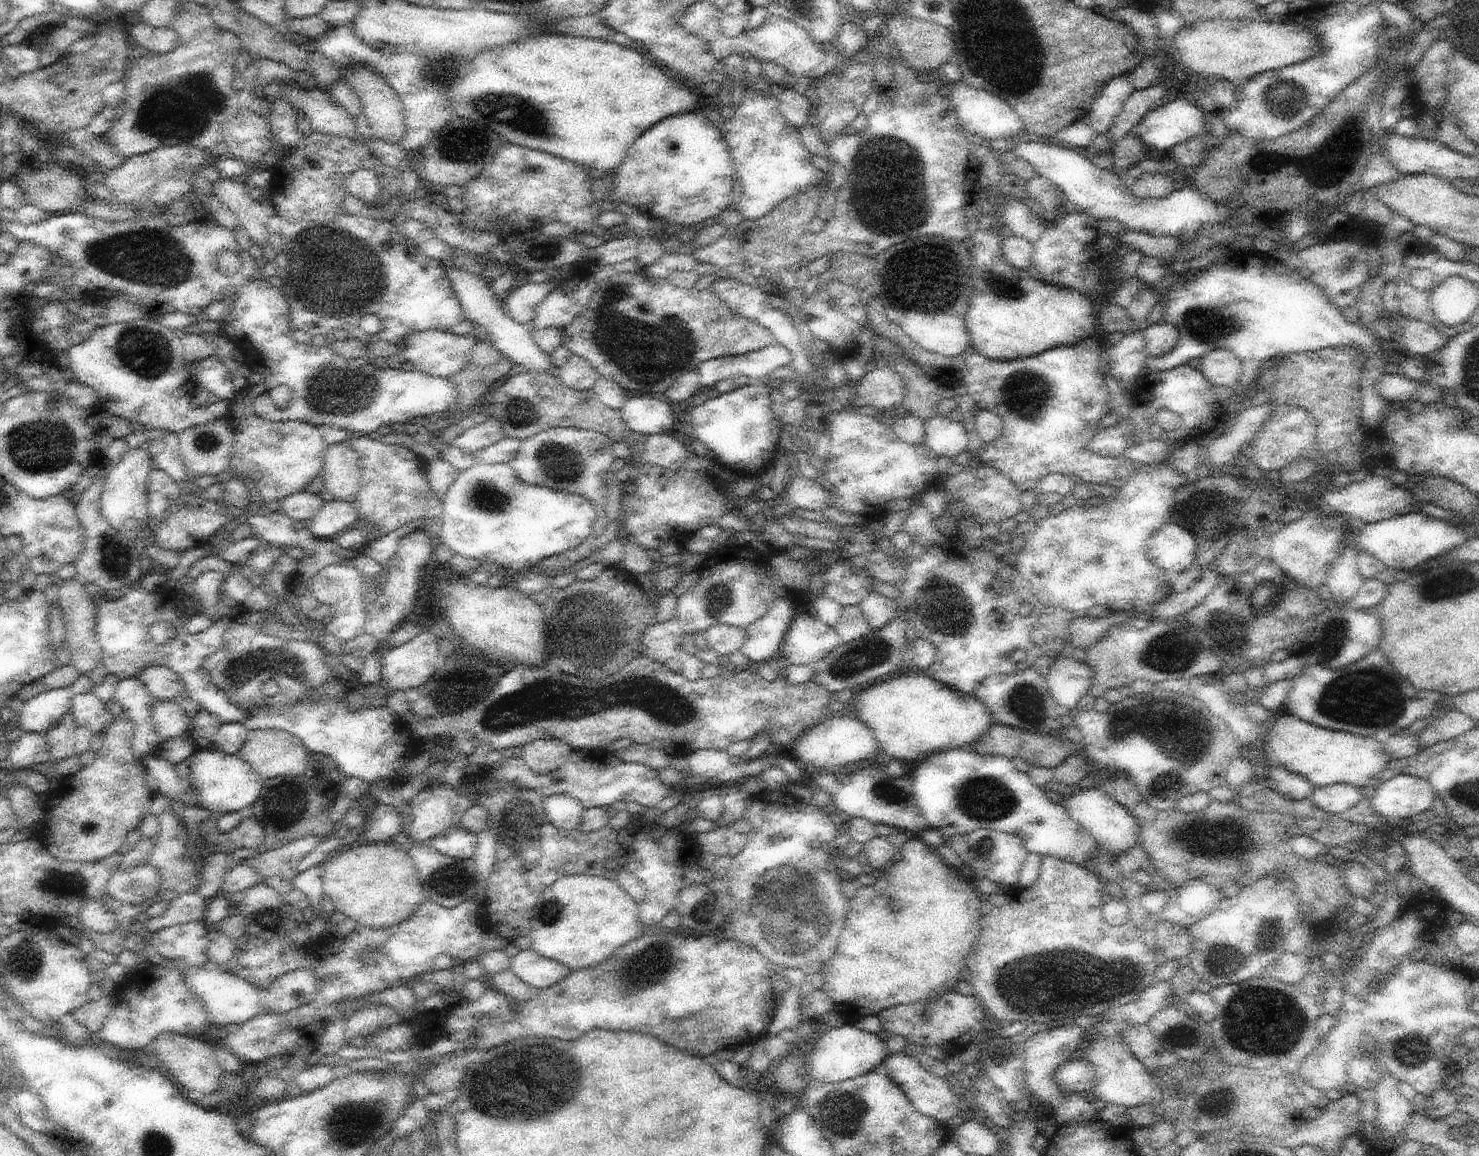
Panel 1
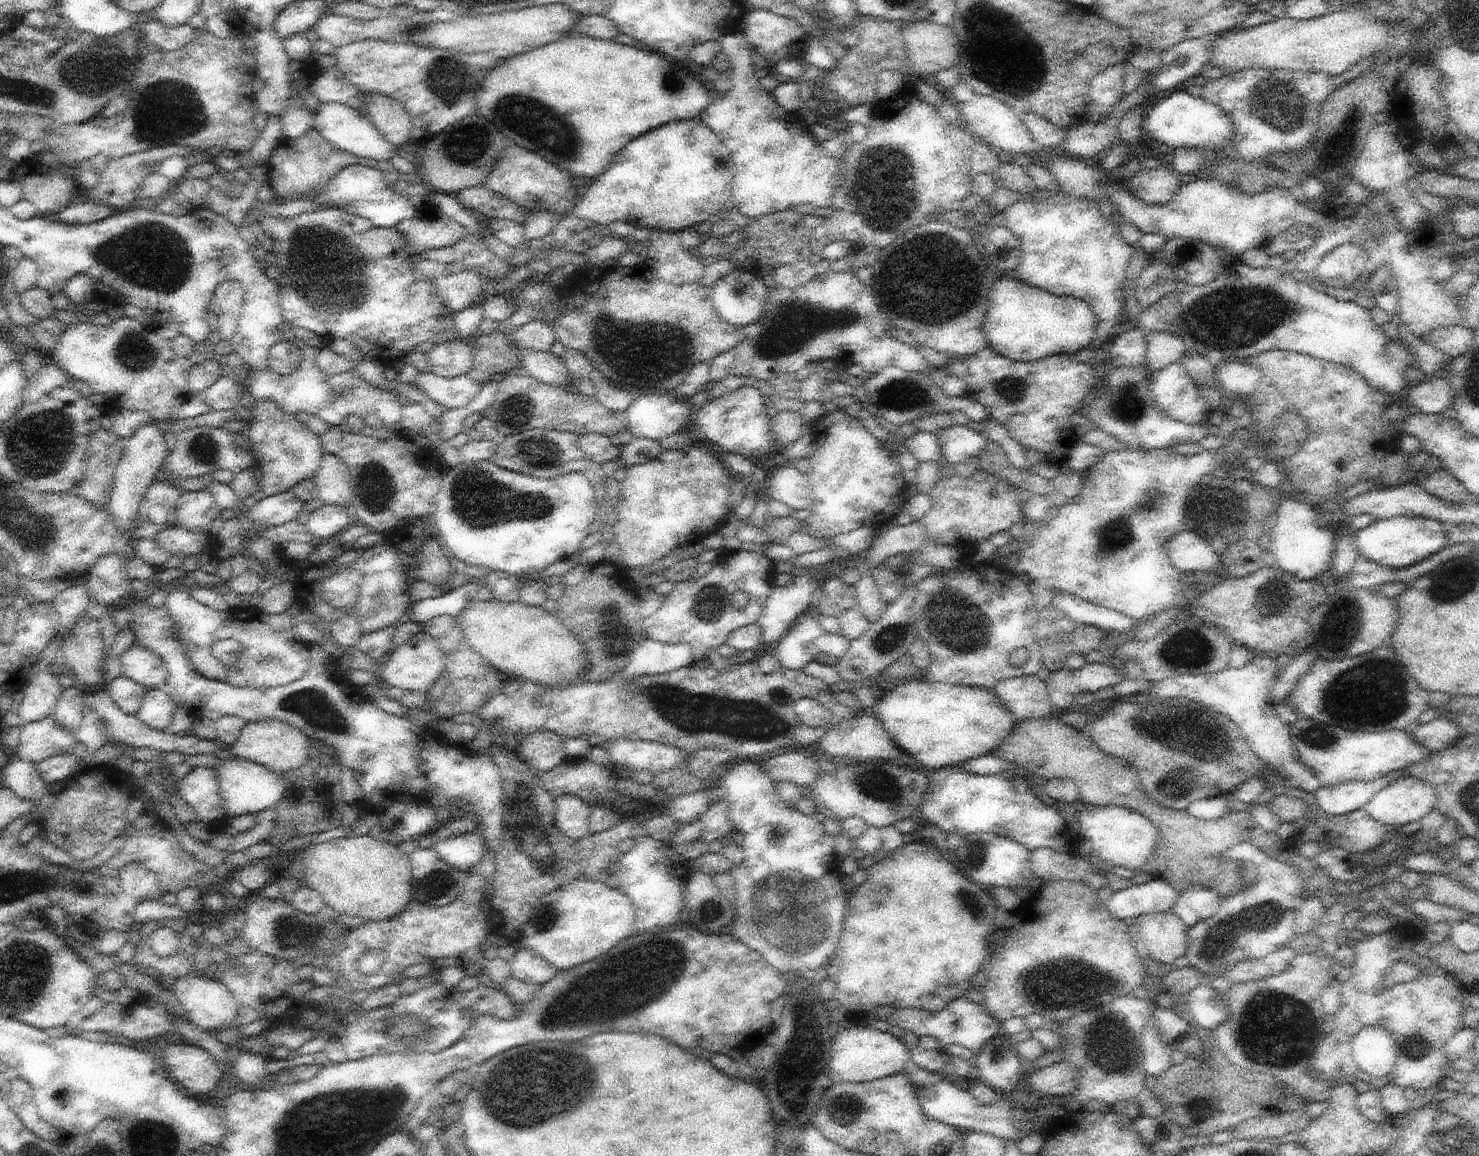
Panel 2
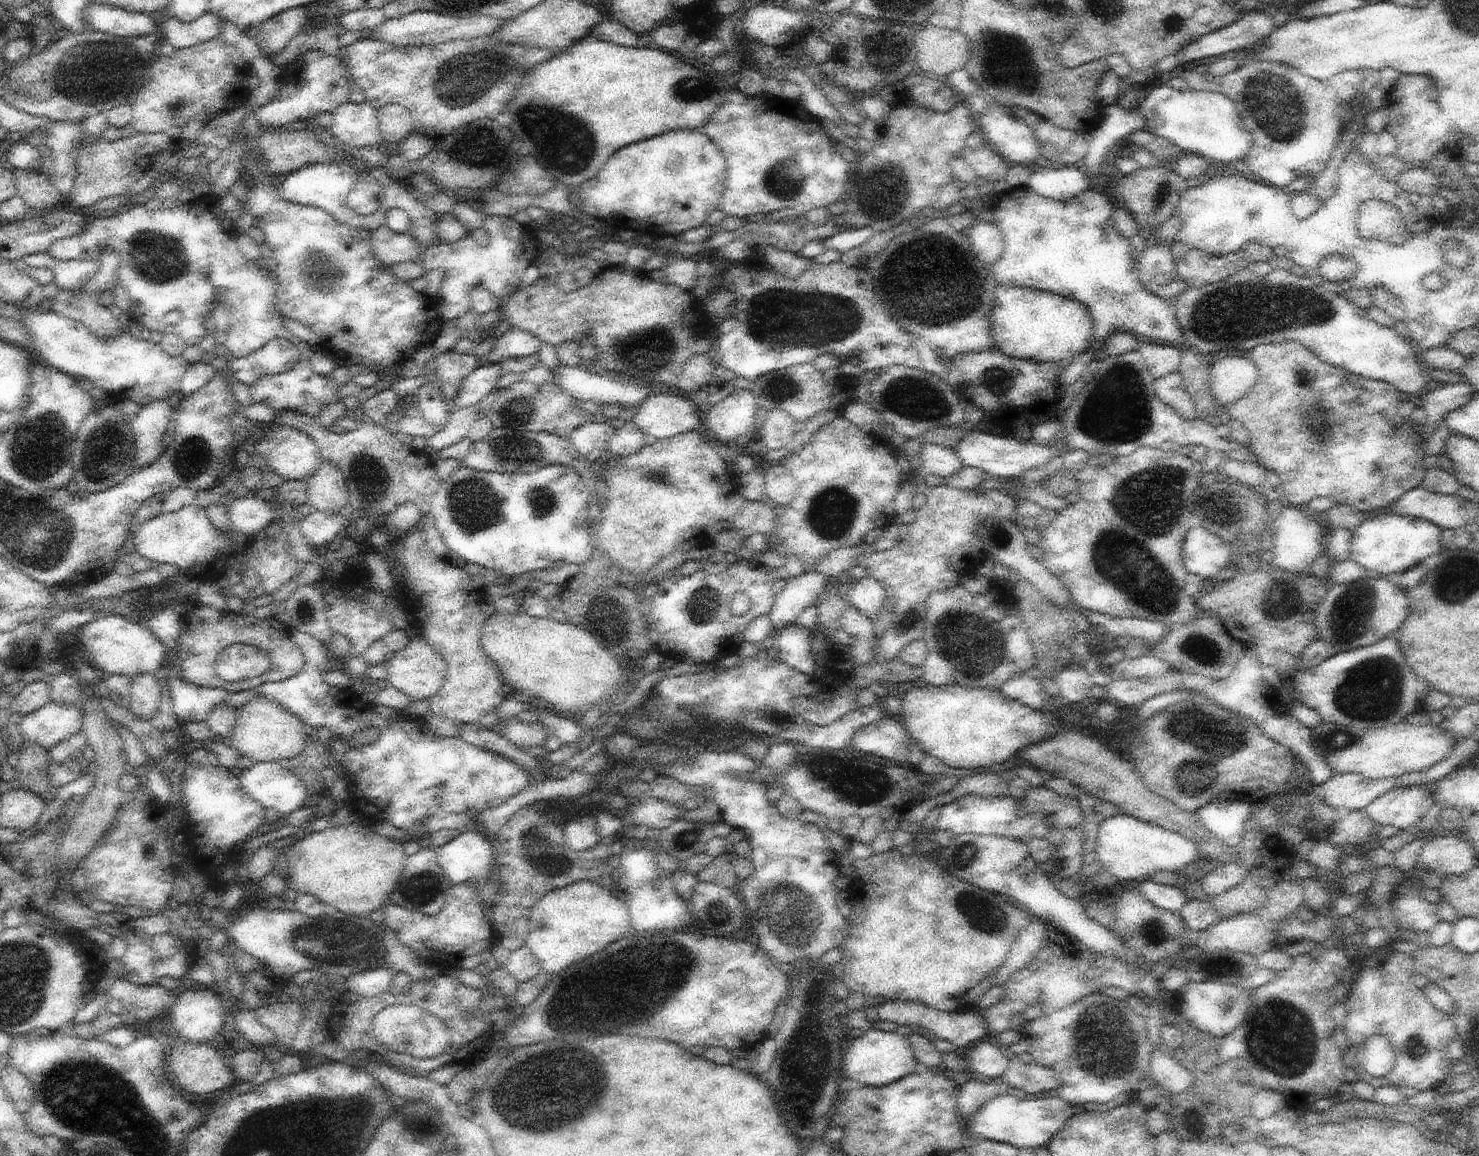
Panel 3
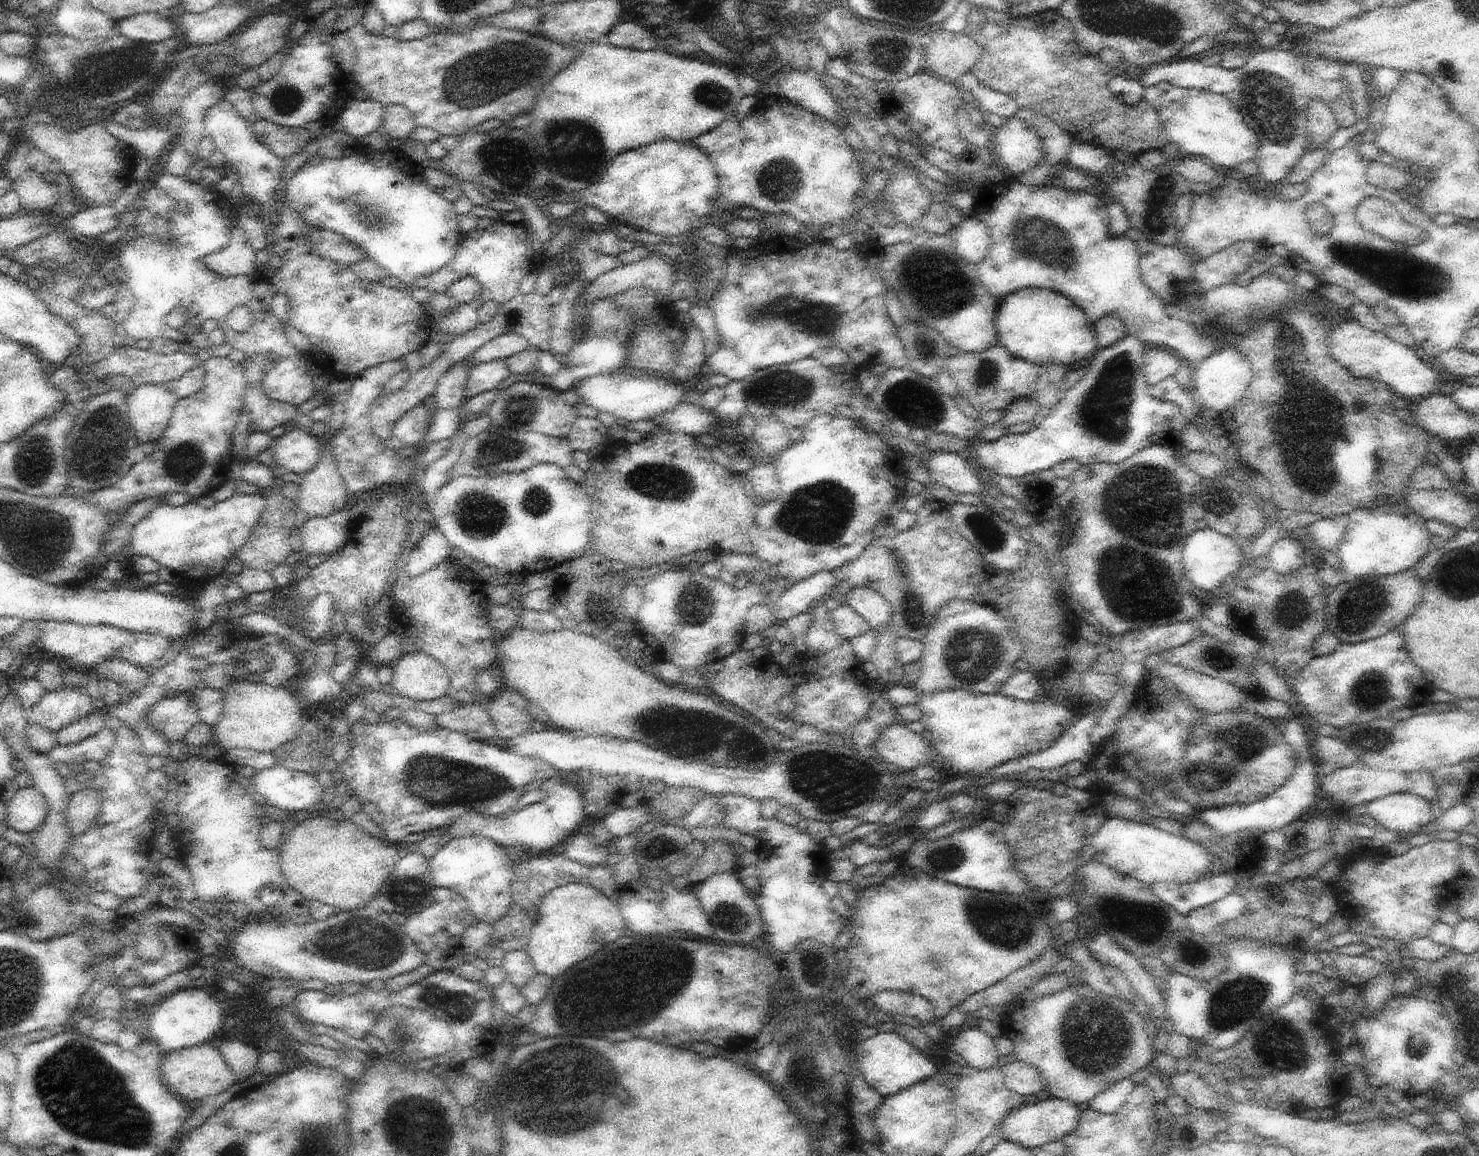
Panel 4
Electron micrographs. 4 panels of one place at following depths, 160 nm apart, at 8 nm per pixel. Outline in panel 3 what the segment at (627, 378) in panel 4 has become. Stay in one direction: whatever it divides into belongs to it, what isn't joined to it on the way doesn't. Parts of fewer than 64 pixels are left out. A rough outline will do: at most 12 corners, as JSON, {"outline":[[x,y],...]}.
{"outline":[[582,366],[548,370],[578,403],[624,405],[630,413],[649,387],[630,386]]}

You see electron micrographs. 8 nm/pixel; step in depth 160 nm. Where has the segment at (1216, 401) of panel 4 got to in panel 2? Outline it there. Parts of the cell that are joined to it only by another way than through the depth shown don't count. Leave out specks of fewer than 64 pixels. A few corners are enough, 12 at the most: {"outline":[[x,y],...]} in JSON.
{"outline":[[1238,359],[1215,366],[1226,392],[1247,397],[1261,381],[1257,366]]}

